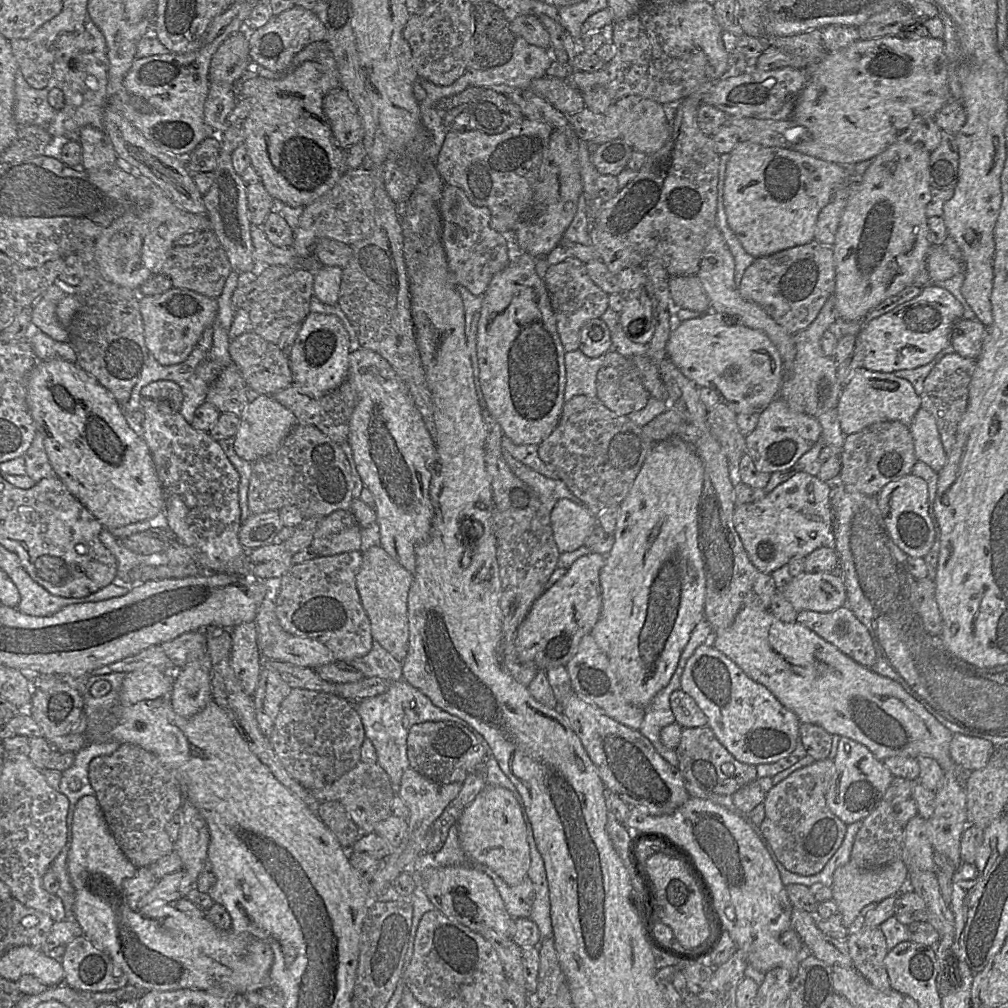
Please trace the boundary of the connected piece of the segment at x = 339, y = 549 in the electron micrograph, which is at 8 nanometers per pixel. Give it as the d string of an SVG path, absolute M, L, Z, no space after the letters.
M337 510L320 519L310 547L317 556L359 551L361 529L350 510Z

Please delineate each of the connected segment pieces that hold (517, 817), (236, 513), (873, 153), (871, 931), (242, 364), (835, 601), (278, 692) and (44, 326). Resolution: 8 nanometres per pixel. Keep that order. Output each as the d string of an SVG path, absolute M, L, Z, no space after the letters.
M487 784L456 823L458 840L473 861L492 869L509 886L519 885L530 867L530 850L522 808L511 791Z
M141 398L140 409L144 414L144 420L141 424L143 428L143 440L145 441L151 457L153 459L155 469L160 480L163 496L164 496L164 511L165 511L165 525L168 527L186 548L188 553L192 556L196 564L208 573L226 573L230 575L245 575L244 571L244 555L245 549L240 544L238 539L238 532L241 526L240 521L240 507L238 502L238 485L239 475L233 465L230 463L225 453L223 452L219 443L213 440L208 432L197 431L185 421L179 412L174 412L168 405L161 401L150 398Z
M884 36L857 40L841 50L827 53L821 62L808 65L804 71L806 83L789 119L808 131L808 139L790 149L846 167L871 161L888 146L908 140L924 121L934 118L951 98L944 39L930 36L919 39Z
M854 927L846 938L853 967L876 989L890 989L884 965L888 953L886 939L879 927Z
M250 331L231 339L228 347L233 364L239 370L247 387L259 395L274 395L293 385L292 371L287 357L277 344L271 343Z
M804 571L779 590L797 612L828 613L846 605L846 589L838 572Z
M261 655L259 680L252 696L256 722L266 737L269 737L273 730L282 701L292 689L273 669L270 661Z
M52 284L31 306L31 324L53 340L68 342L68 329L65 329L56 316L56 307L65 296L58 286Z

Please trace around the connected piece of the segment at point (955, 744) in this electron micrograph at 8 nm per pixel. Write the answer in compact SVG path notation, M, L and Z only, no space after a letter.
M955 733L950 742L950 755L963 770L984 768L993 753L994 745L983 738Z

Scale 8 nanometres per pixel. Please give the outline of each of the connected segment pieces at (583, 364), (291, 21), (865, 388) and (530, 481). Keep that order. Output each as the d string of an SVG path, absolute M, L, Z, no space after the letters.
M579 349L565 352L565 403L576 395L596 396L596 376L604 359L605 354L596 358L590 358Z
M298 5L278 15L272 15L265 25L247 33L253 65L260 65L271 71L283 70L305 46L313 42L325 41L325 27L318 16Z
M864 367L858 368L853 373L850 381L842 387L836 406L841 430L846 436L883 421L896 420L909 427L920 408L921 397L915 392L914 387L908 380L897 377L893 373L871 371Z
M524 464L513 470L513 473L534 490L548 514L557 501L563 498L582 504L561 479L548 478Z

